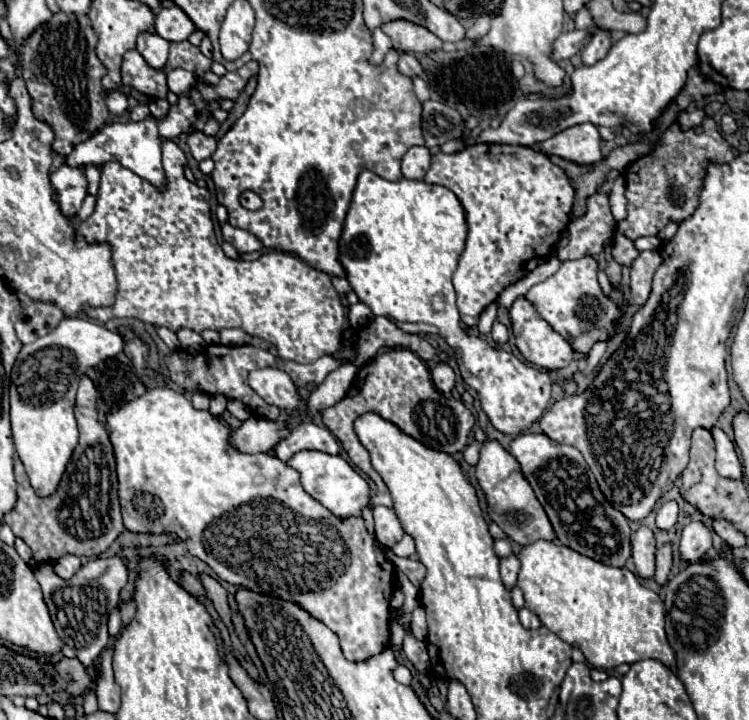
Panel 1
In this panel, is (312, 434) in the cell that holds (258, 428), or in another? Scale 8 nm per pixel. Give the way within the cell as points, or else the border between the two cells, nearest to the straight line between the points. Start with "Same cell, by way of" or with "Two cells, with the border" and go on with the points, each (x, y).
Two cells, with the border (272, 452), (273, 448), (276, 446), (276, 443), (278, 443), (278, 441), (280, 441), (280, 439), (283, 439), (285, 436), (288, 436), (288, 421)

